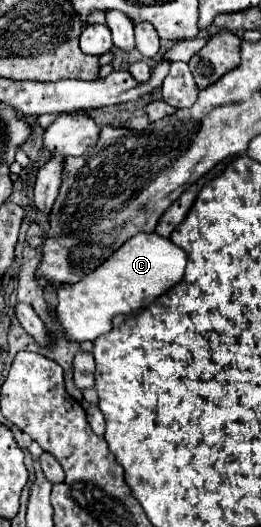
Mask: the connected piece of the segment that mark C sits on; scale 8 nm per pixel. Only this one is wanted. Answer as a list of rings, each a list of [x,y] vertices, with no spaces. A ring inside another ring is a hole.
[[[140,232],[126,240],[104,264],[76,284],[64,284],[58,290],[58,318],[70,340],[94,340],[110,332],[112,318],[118,314],[132,314],[150,306],[158,296],[178,284],[184,276],[186,252],[170,238],[156,232]]]

